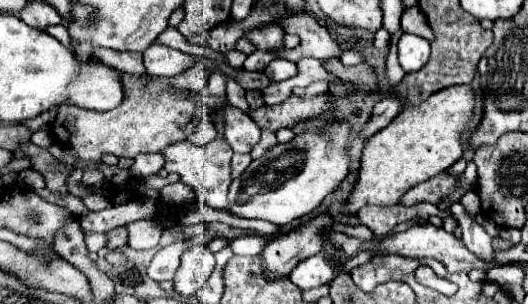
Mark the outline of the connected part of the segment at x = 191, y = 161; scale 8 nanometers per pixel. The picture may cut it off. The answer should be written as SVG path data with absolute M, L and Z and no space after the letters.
M215 138L207 146L195 146L191 142L175 142L163 150L165 154L165 170L179 174L179 182L189 186L195 192L195 200L199 204L207 204L211 208L227 206L227 190L231 184L231 156L233 150L223 138Z

